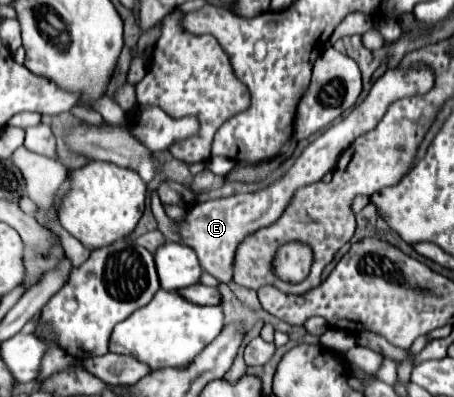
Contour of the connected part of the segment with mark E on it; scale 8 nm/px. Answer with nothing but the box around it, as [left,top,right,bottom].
[179,66,433,282]

